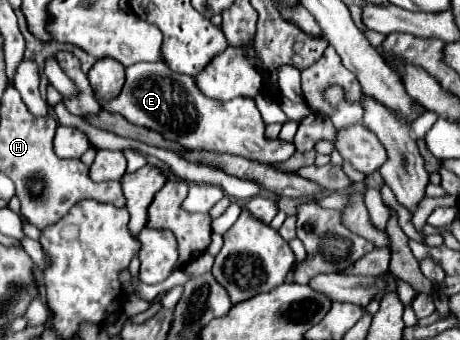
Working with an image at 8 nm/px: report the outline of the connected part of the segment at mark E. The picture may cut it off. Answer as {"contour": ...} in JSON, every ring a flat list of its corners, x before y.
{"contour":[[137,62,135,66,125,68,125,74,127,74,127,80,125,80,125,86,123,86,119,98,115,98,111,102,99,100,99,104,101,104,101,108,105,108,109,112,123,114,129,122,133,122,137,126,157,130,167,140,179,142,181,146,191,148,191,150,217,150,217,154,237,154,237,156,251,158,255,162,265,162,265,164,285,162,295,154,293,142,265,136,265,122,263,122,263,118,261,118,261,114,259,114,259,110,251,98,233,98,229,102,205,98,197,90,195,78,171,72,163,62]]}

